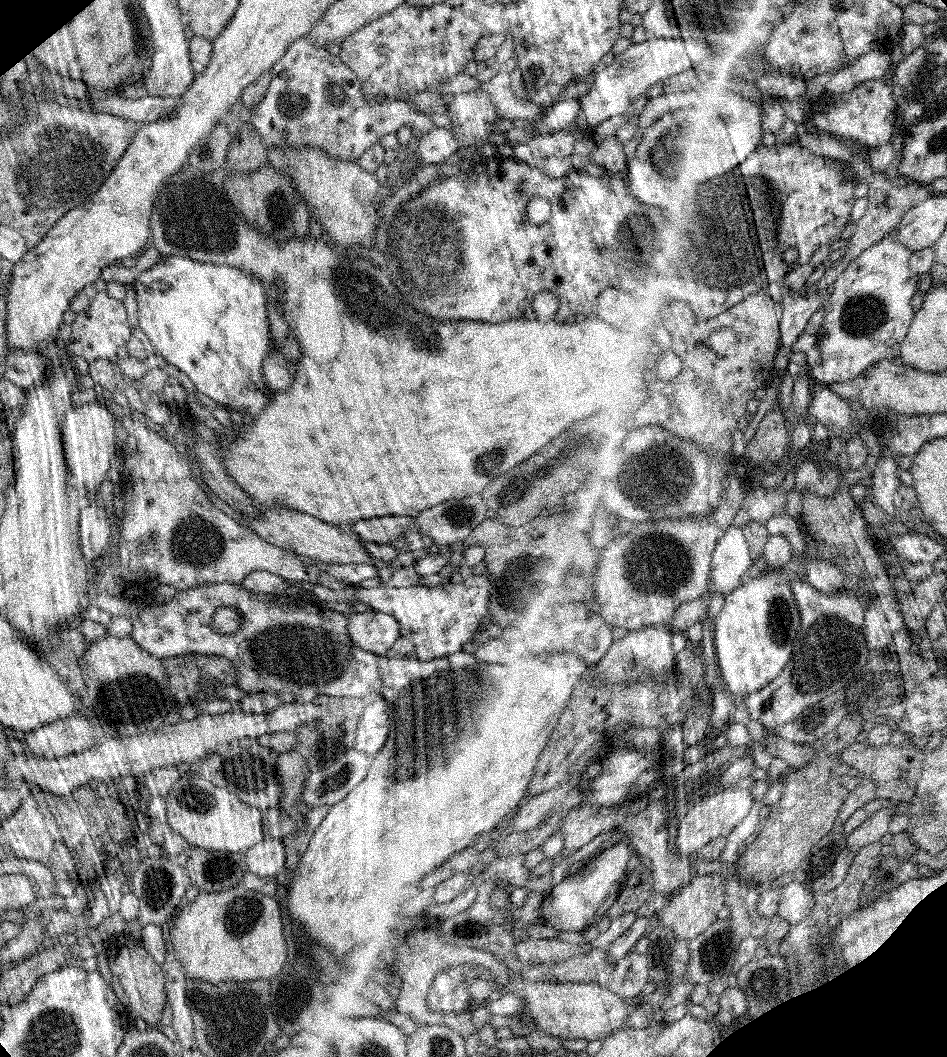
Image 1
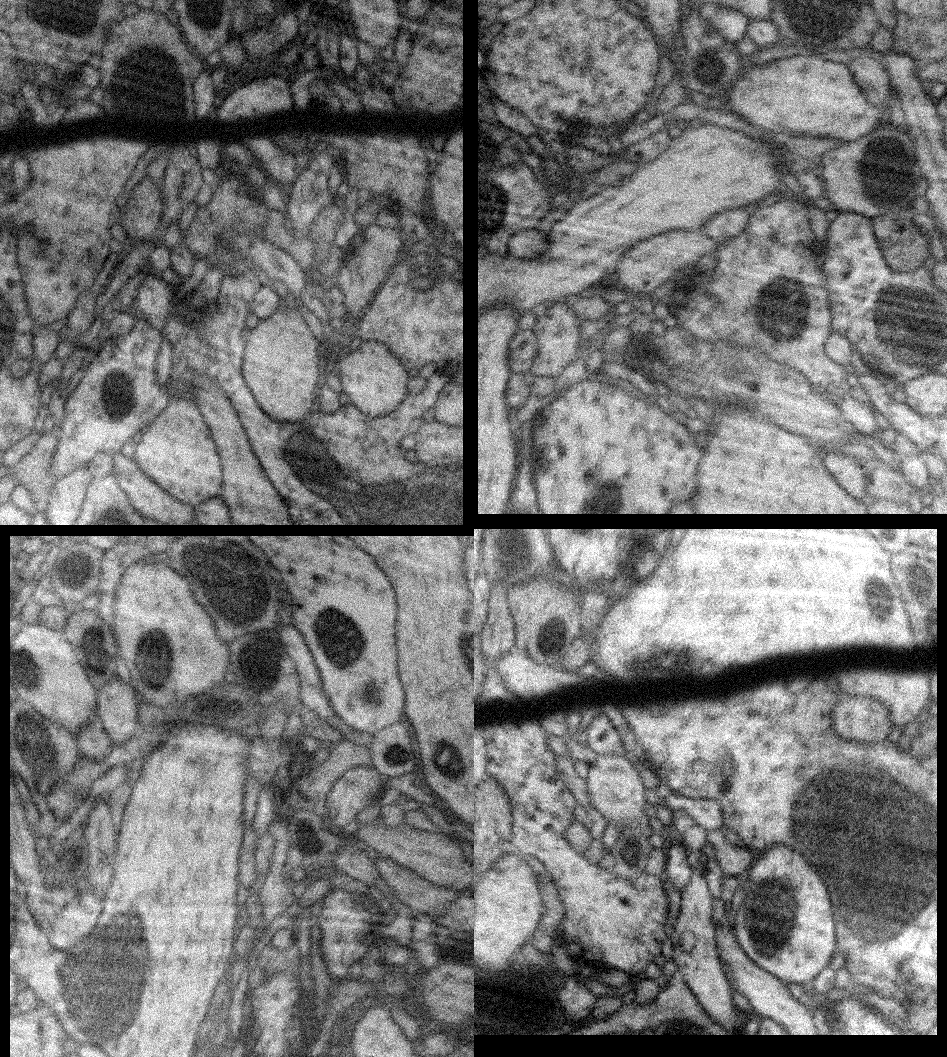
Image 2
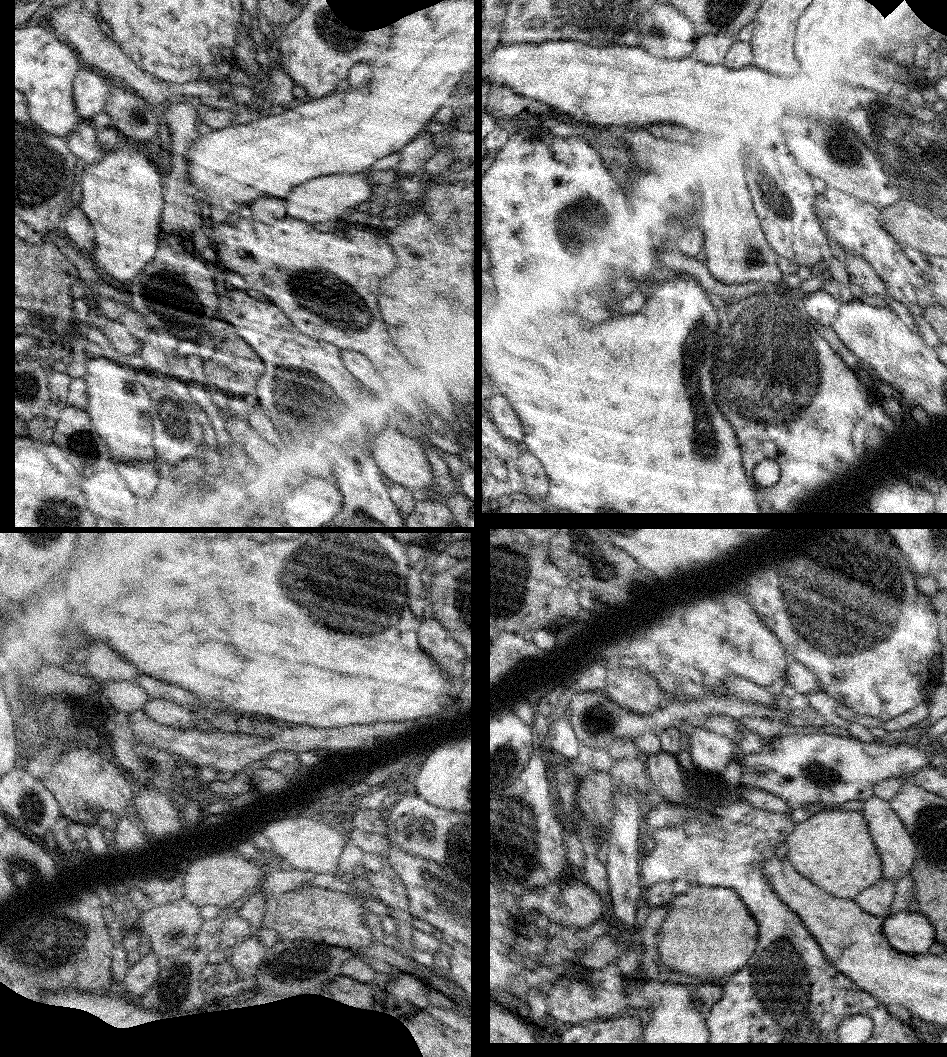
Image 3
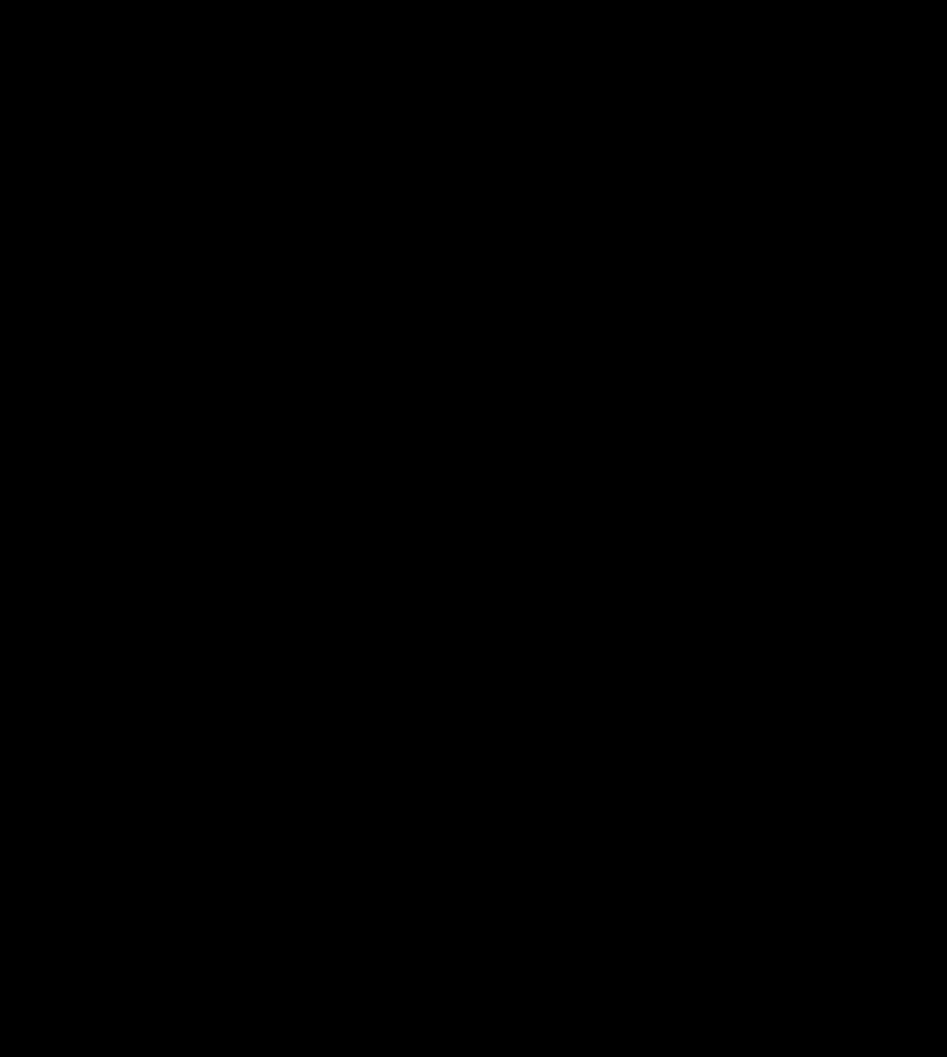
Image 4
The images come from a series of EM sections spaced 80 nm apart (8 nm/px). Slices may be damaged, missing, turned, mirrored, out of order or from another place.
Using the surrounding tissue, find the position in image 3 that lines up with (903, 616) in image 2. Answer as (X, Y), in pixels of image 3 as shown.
(621, 537)

